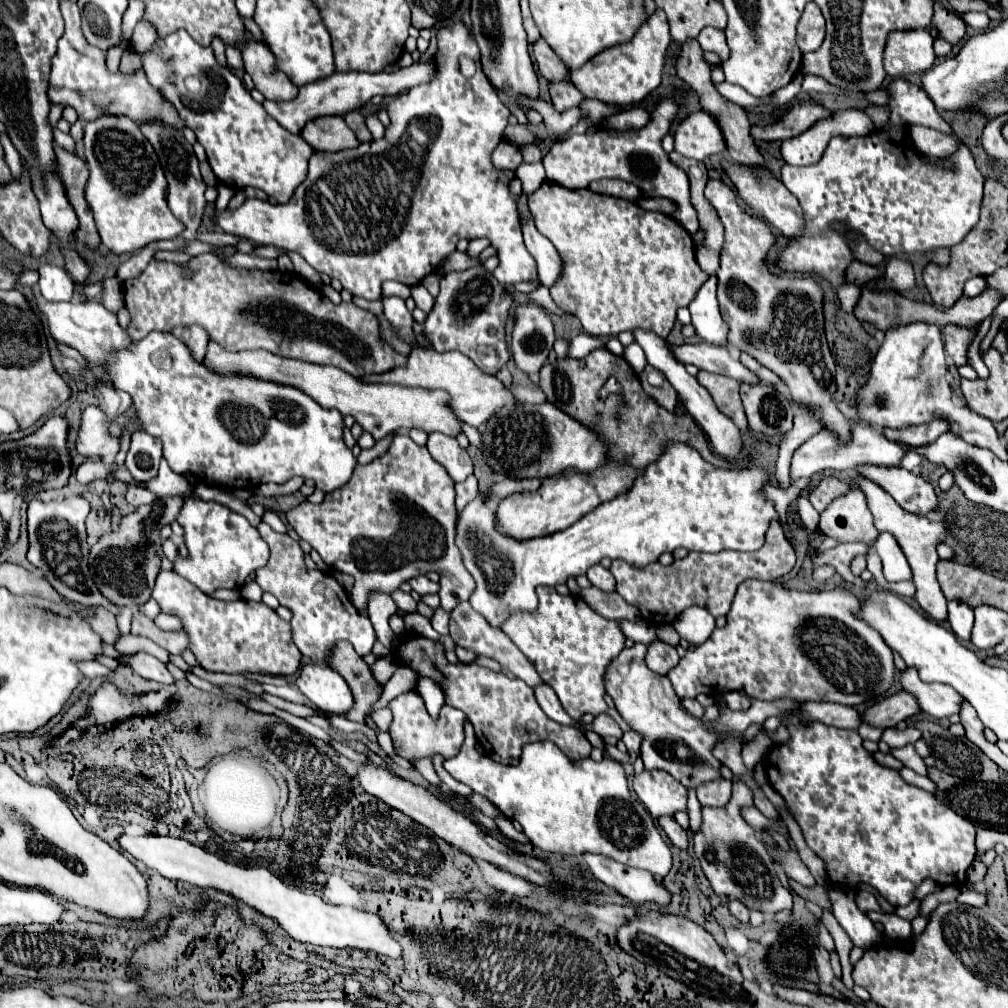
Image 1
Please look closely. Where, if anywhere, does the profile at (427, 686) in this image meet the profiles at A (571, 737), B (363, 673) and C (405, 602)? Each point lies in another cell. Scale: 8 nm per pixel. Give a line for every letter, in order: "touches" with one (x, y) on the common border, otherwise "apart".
A: touches (437, 684)
B: apart
C: apart

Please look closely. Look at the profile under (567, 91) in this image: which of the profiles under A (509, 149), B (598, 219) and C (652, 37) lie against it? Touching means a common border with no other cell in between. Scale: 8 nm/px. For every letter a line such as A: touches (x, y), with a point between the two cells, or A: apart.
A: apart
B: apart
C: touches (578, 89)

